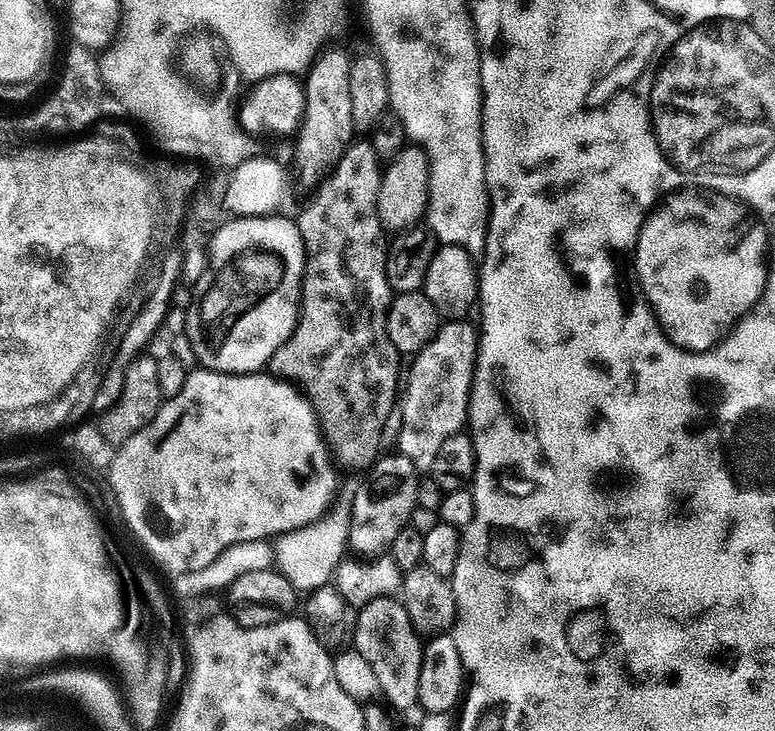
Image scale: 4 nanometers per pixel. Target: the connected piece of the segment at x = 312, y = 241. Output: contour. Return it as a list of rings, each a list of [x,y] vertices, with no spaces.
[[[352,142],[336,157],[331,165],[330,171],[315,185],[312,197],[304,204],[304,209],[294,216],[296,229],[302,239],[304,239],[304,280],[300,284],[300,319],[296,322],[296,329],[274,350],[274,354],[268,359],[266,368],[273,376],[281,377],[293,384],[303,392],[304,397],[312,403],[312,408],[316,412],[316,421],[320,424],[320,433],[324,435],[324,440],[328,443],[328,451],[332,453],[332,459],[337,465],[345,464],[348,468],[367,469],[369,465],[377,459],[380,448],[380,435],[384,432],[384,423],[388,420],[388,415],[393,415],[398,404],[398,385],[402,380],[402,364],[400,368],[401,353],[390,342],[386,334],[386,314],[394,295],[392,287],[386,282],[386,270],[384,269],[384,258],[386,255],[386,244],[380,235],[382,229],[378,218],[378,186],[380,185],[380,174],[382,171],[382,161],[377,156],[371,143]]]

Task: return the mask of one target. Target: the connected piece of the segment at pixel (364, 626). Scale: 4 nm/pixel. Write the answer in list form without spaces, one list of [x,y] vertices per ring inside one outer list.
[[[378,597],[357,611],[353,649],[370,663],[378,679],[379,693],[391,709],[417,707],[423,645],[419,632],[410,622],[403,601],[397,597]]]

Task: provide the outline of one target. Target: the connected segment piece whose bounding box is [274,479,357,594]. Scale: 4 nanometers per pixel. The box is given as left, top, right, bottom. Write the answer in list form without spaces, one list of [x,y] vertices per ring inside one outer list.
[[[348,480],[339,485],[338,495],[326,515],[315,524],[308,524],[294,532],[277,536],[274,540],[276,562],[284,577],[296,588],[297,593],[309,594],[324,585],[331,585],[336,575],[336,568],[346,556],[350,545],[350,522],[352,521],[352,507],[357,481]]]

